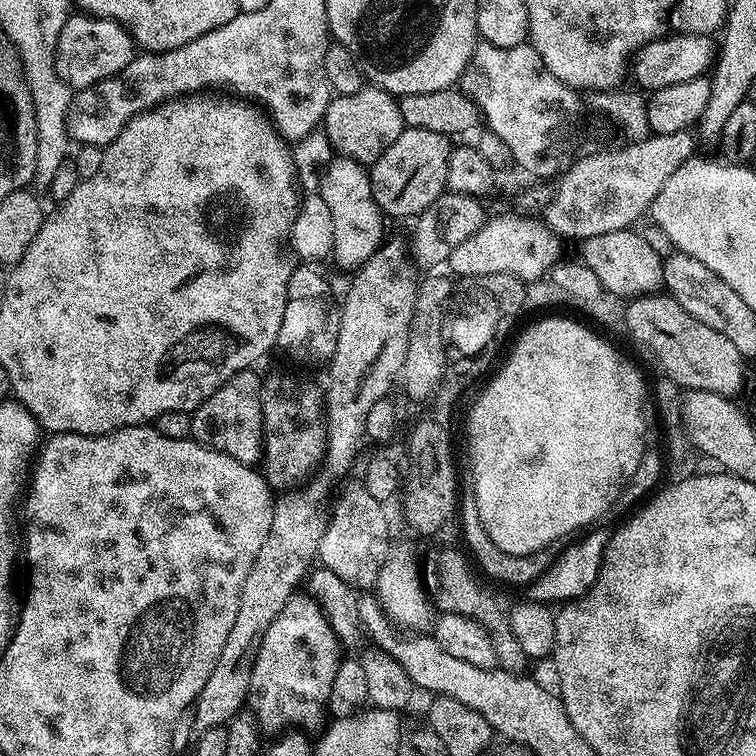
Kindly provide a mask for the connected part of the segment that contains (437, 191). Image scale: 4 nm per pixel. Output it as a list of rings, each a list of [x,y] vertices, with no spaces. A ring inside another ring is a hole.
[[[405,127],[404,132],[398,134],[394,146],[390,146],[390,150],[386,150],[386,154],[382,154],[382,158],[378,158],[378,162],[371,165],[370,168],[374,202],[380,207],[380,211],[384,213],[385,217],[409,216],[409,218],[415,218],[421,212],[425,212],[436,199],[444,195],[448,188],[448,163],[453,147],[453,141],[449,137],[442,133],[435,133],[433,130]]]

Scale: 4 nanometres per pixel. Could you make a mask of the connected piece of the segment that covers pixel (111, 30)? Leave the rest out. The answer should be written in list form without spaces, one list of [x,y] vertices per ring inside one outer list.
[[[87,14],[69,15],[67,22],[62,26],[62,34],[58,34],[58,46],[56,47],[56,73],[62,82],[66,82],[73,90],[89,88],[103,80],[109,80],[112,76],[119,76],[122,70],[134,58],[134,41],[129,35],[128,29],[123,28],[113,20],[102,20],[97,16]]]

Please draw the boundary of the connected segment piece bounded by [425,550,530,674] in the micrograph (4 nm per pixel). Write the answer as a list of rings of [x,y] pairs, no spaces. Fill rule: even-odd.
[[[454,550],[445,556],[430,574],[425,575],[425,587],[441,613],[460,613],[477,621],[494,645],[496,665],[504,672],[523,673],[524,667],[530,664],[530,658],[522,650],[522,646],[514,638],[511,626],[508,625],[508,615],[499,602],[484,592],[472,576],[473,569],[467,557]],[[462,554],[462,555],[461,555]],[[472,571],[472,572],[471,572]]]

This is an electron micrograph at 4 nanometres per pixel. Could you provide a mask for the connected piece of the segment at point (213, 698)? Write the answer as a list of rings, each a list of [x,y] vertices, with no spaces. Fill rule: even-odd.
[[[388,238],[365,264],[355,269],[353,276],[356,277],[344,296],[340,312],[338,308],[340,329],[336,335],[334,354],[326,365],[328,388],[326,384],[323,393],[326,435],[322,455],[325,477],[318,477],[305,488],[285,491],[281,495],[284,497],[281,500],[279,497],[274,503],[270,534],[266,534],[266,542],[262,542],[262,550],[258,550],[258,558],[254,558],[254,566],[250,566],[250,574],[246,574],[246,582],[242,585],[238,618],[234,618],[234,627],[226,637],[226,646],[222,646],[222,654],[206,686],[202,686],[202,694],[198,694],[191,713],[192,730],[196,736],[206,734],[206,730],[225,727],[247,705],[250,674],[254,670],[262,638],[270,622],[282,614],[282,606],[286,606],[303,580],[305,583],[317,563],[319,543],[326,532],[330,515],[328,480],[343,481],[349,475],[347,472],[360,452],[360,443],[366,440],[366,414],[370,414],[374,402],[389,395],[395,380],[397,383],[406,358],[408,327],[418,287],[417,281],[412,281],[403,272],[404,260],[406,264],[405,245],[403,248],[398,241]]]

